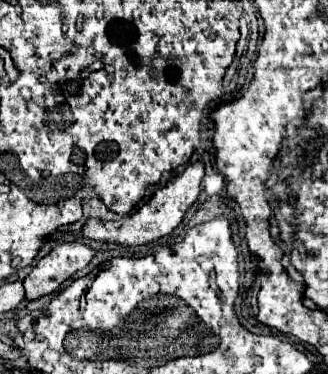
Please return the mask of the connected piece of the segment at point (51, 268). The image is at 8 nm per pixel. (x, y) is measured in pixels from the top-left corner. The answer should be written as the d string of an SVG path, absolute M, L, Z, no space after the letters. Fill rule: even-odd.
M60 243L38 261L32 273L24 279L26 299L38 299L56 291L76 271L84 269L94 257L94 251L84 243Z

